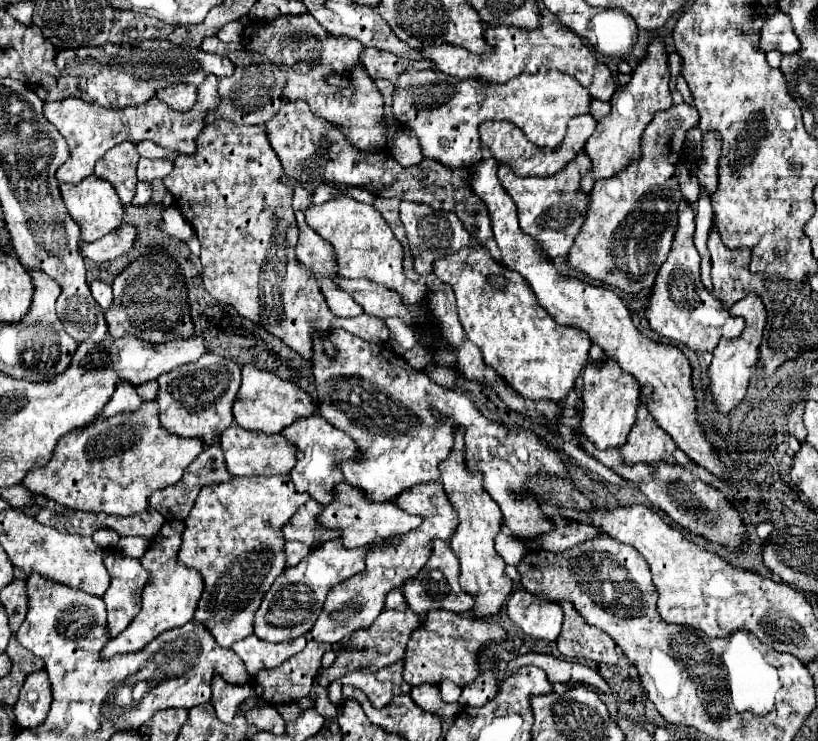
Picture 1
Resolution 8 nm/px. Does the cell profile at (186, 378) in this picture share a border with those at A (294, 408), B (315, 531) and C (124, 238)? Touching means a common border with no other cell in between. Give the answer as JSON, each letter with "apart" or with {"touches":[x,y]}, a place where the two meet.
{"A":{"touches":[237,394]},"B":"apart","C":"apart"}

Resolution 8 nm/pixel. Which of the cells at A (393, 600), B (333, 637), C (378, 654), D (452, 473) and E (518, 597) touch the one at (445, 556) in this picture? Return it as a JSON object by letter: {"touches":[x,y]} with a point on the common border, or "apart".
{"A":{"touches":[403,597]},"B":{"touches":[427,560]},"C":{"touches":[413,611]},"D":{"touches":[459,575]},"E":"apart"}

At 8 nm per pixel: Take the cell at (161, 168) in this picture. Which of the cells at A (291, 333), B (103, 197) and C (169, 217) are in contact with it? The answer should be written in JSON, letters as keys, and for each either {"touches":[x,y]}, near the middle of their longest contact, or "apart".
{"A":{"touches":[169,170]},"B":"apart","C":"apart"}

